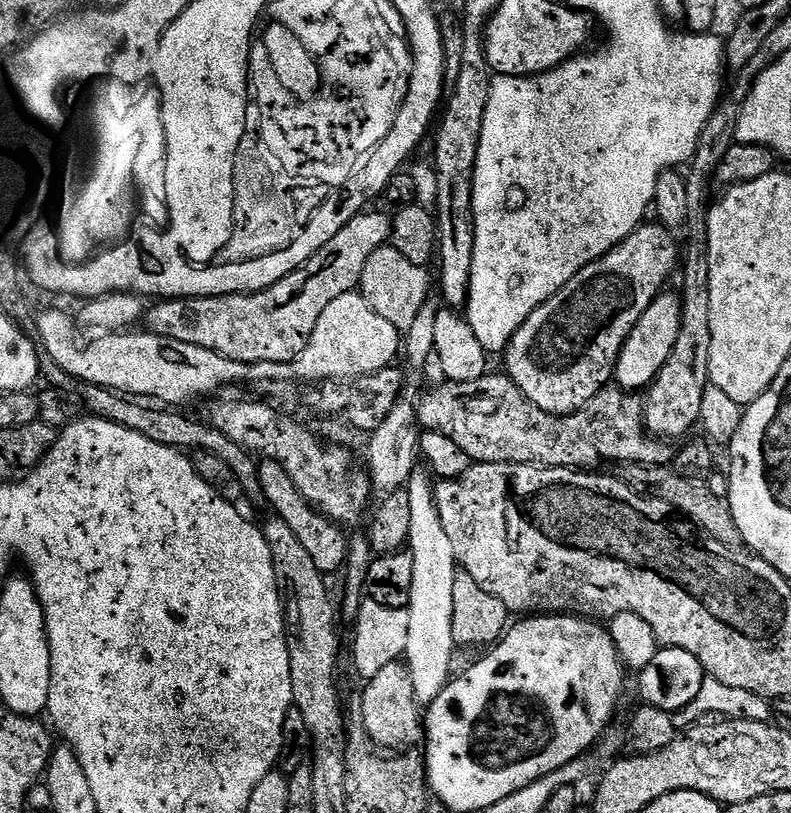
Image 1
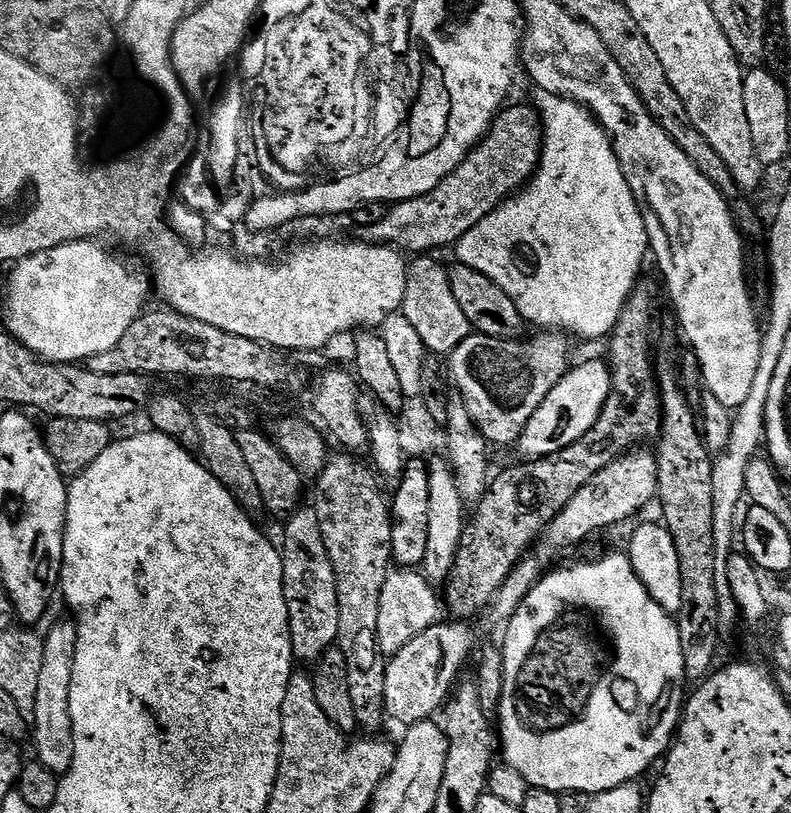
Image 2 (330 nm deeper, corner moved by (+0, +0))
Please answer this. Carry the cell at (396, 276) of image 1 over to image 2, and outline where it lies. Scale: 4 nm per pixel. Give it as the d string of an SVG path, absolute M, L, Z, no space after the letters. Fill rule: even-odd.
M420 254L409 263L406 278L406 294L402 315L418 330L418 338L422 338L425 349L432 354L450 354L467 336L473 335L471 322L454 298L448 281L449 271L431 255ZM416 260L416 261L415 261Z

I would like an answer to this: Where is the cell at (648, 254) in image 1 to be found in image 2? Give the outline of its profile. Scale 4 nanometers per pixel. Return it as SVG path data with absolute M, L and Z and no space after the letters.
M544 330L536 335L540 336L533 340L503 340L473 334L450 353L452 361L446 364L447 375L451 383L452 380L456 383L455 391L464 399L470 418L489 445L515 445L546 394L568 373L569 337L556 330Z

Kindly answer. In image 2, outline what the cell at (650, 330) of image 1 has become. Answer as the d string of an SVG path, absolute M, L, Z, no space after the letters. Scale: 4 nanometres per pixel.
M603 359L588 360L585 364L569 367L558 386L546 394L542 406L530 418L518 441L521 457L539 458L549 456L582 438L602 414L602 406L612 389L612 372Z

